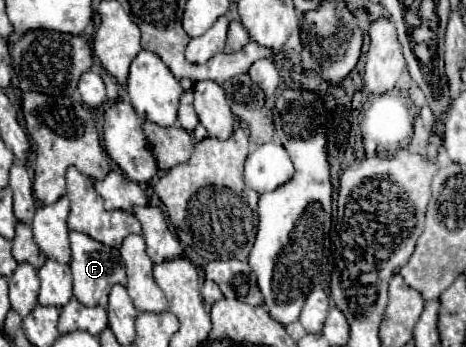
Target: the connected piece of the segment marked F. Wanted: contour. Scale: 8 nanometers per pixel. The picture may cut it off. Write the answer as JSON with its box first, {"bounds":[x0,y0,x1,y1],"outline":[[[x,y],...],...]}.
{"bounds":[70,232,126,306],"outline":[[[70,232],[70,246],[72,246],[72,274],[74,274],[74,298],[84,306],[102,306],[108,304],[108,292],[112,284],[126,284],[124,264],[120,264],[120,252],[112,246],[104,246],[90,236],[80,232]]]}

